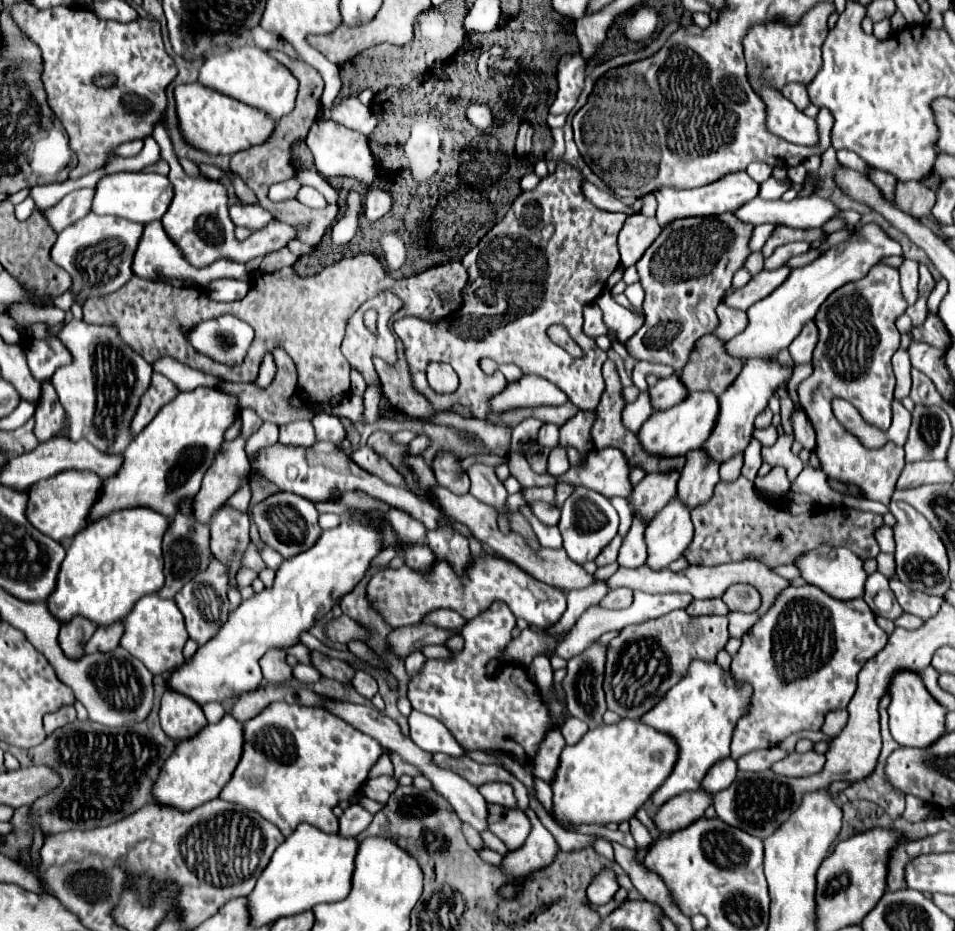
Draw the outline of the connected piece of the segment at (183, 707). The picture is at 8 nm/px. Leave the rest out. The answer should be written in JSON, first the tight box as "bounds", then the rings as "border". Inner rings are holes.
{"bounds":[160,689,206,741],"border":[[[166,689],[160,705],[160,723],[166,735],[180,741],[196,735],[206,725],[206,717],[196,701],[190,701],[184,693]]]}

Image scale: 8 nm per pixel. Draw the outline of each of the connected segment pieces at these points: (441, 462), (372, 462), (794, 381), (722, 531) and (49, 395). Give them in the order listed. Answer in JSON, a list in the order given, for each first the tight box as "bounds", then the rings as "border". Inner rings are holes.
[{"bounds":[434,453,470,495],"border":[[[440,453],[440,457],[434,461],[434,473],[436,479],[442,487],[446,487],[448,491],[456,493],[456,495],[466,495],[470,491],[470,479],[466,475],[466,471],[460,467],[460,463],[456,463],[452,453]]]},{"bounds":[350,445,406,487],"border":[[[368,445],[356,449],[350,453],[350,459],[360,465],[362,469],[366,469],[368,473],[374,473],[378,475],[382,481],[390,483],[390,485],[400,485],[400,487],[406,487],[402,481],[402,475],[398,475],[398,471],[384,459],[380,457],[378,453],[374,453],[374,449],[370,449]]]},{"bounds":[788,361,812,403],"border":[[[812,361],[794,367],[794,375],[792,375],[790,383],[788,383],[788,385],[790,385],[790,395],[792,395],[792,401],[794,401],[794,403],[798,403],[798,401],[796,401],[796,385],[798,385],[798,381],[804,381],[810,373],[812,373]]]},{"bounds":[684,475,884,567],"border":[[[742,475],[734,483],[720,481],[714,487],[712,499],[694,507],[692,523],[694,539],[684,553],[690,565],[722,565],[742,559],[756,559],[768,567],[792,565],[794,557],[800,557],[800,553],[808,553],[810,549],[818,549],[822,545],[846,547],[860,559],[874,559],[880,553],[874,531],[884,525],[882,515],[844,505],[820,505],[808,513],[792,515],[788,509],[784,511],[780,503],[758,497],[754,483]]]},{"bounds":[34,381,64,441],"border":[[[50,381],[42,383],[42,395],[40,401],[36,405],[36,427],[34,433],[38,437],[38,441],[48,441],[52,437],[56,437],[62,431],[62,423],[64,423],[64,409],[62,405],[58,405],[58,395],[54,393],[54,387]]]}]

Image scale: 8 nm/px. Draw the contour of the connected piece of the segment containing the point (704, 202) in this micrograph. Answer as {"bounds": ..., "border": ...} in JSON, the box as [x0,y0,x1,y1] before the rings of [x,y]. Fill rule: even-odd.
{"bounds":[654,171,758,227],"border":[[[744,171],[740,173],[730,173],[726,177],[722,177],[720,181],[711,183],[703,187],[680,190],[670,189],[670,187],[662,187],[654,193],[656,201],[658,201],[658,209],[656,209],[656,219],[658,223],[664,227],[674,219],[682,219],[682,217],[714,217],[722,213],[736,211],[746,201],[752,201],[758,195],[758,183],[752,181]]]}

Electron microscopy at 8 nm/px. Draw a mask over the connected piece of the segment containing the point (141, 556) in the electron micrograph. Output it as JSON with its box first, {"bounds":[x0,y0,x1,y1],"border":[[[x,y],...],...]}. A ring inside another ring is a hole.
{"bounds":[48,509,170,625],"border":[[[118,509],[88,523],[80,533],[76,533],[66,549],[66,559],[62,563],[56,591],[48,599],[48,609],[58,621],[70,621],[74,615],[82,615],[98,625],[110,625],[124,619],[134,603],[150,593],[156,593],[164,585],[162,575],[162,537],[170,525],[168,517],[154,513],[154,509]]]}

